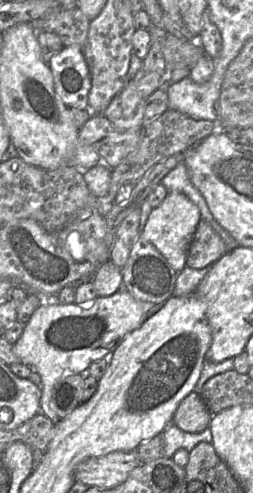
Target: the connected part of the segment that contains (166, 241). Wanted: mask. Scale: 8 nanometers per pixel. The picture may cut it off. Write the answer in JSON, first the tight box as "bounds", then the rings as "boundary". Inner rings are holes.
{"bounds":[141,192,200,273],"boundary":[[[169,192],[163,202],[151,211],[141,235],[152,243],[179,273],[186,267],[188,248],[200,220],[199,208],[188,197],[179,192]]]}

